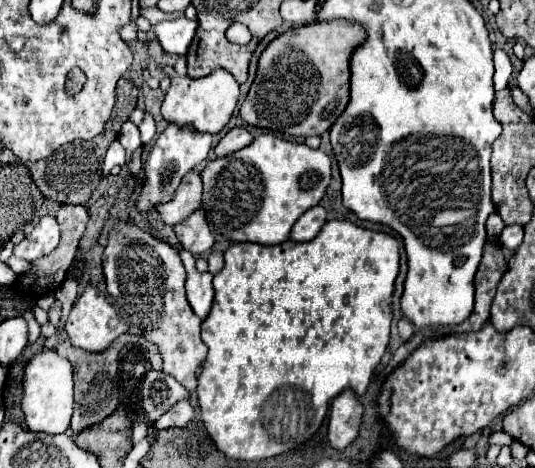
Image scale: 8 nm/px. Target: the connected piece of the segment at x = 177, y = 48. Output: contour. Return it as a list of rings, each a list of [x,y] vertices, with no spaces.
[[[180,16],[180,18],[156,24],[156,38],[160,40],[166,52],[186,56],[188,46],[194,40],[196,28],[198,28],[196,20],[188,20],[186,16]]]

